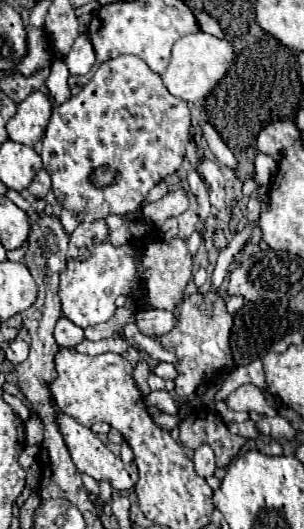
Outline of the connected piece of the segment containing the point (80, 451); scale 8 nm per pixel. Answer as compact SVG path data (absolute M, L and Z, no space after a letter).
M59 413L57 419L55 419L55 423L59 425L59 431L61 431L63 439L65 439L65 445L67 445L67 449L69 449L69 453L71 453L71 459L73 459L75 467L77 467L81 473L87 473L87 475L91 475L91 477L97 479L97 481L99 481L99 479L107 479L107 481L111 483L111 487L117 489L117 491L131 489L131 487L135 485L137 473L133 473L119 457L115 457L115 455L105 447L105 443L101 443L101 439L99 439L95 433L91 433L89 427L81 425L77 419L73 419L73 417L65 415L65 413Z

